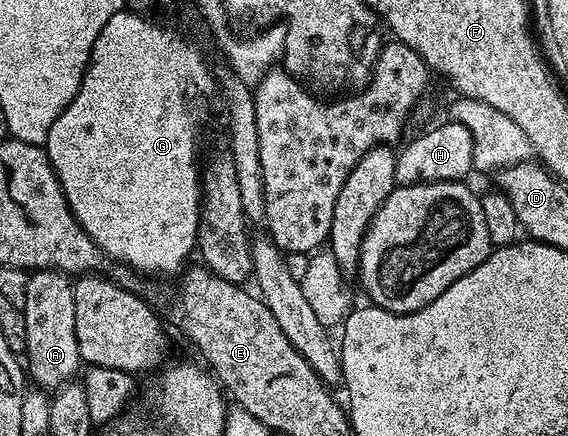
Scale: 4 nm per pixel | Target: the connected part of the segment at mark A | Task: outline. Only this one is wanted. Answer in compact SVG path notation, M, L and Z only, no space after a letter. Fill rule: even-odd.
M45 268L29 273L22 307L26 324L26 370L37 387L56 392L82 370L78 336L74 332L73 279L63 270Z

